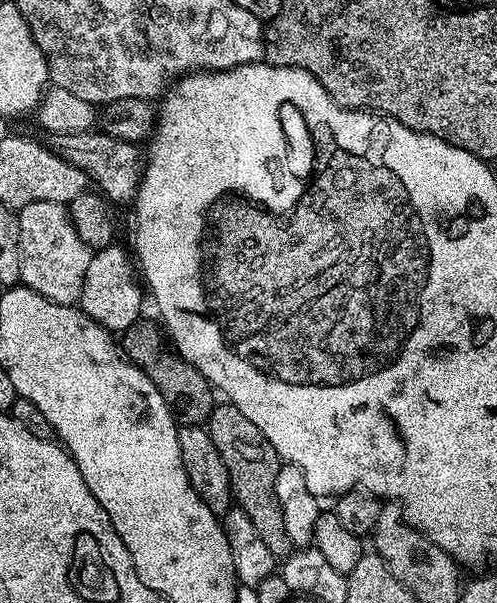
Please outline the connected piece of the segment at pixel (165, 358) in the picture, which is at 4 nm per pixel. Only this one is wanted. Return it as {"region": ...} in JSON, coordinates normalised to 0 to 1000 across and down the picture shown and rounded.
{"region":[[[280,531],[264,537],[264,544],[241,556],[239,580],[260,599],[284,609],[284,615],[308,632],[312,643],[320,643],[328,663],[348,682],[358,701],[374,706],[412,706],[419,701],[433,672],[431,642],[423,640],[421,632],[382,600],[374,600],[362,587],[342,579],[334,556],[314,532]]]}

